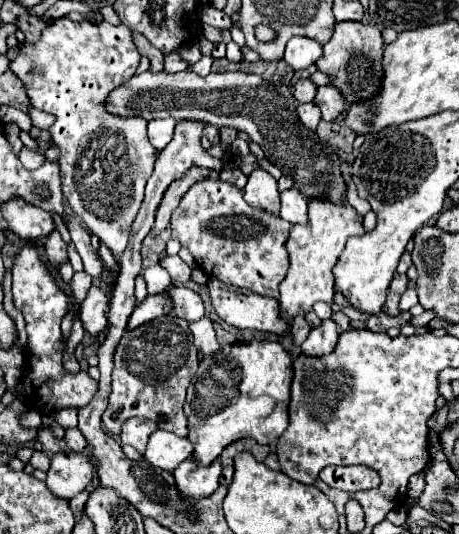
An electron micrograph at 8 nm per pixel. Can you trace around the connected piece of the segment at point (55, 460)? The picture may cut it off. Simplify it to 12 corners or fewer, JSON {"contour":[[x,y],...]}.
{"contour":[[57,452],[47,472],[51,494],[71,500],[91,482],[85,454]]}

